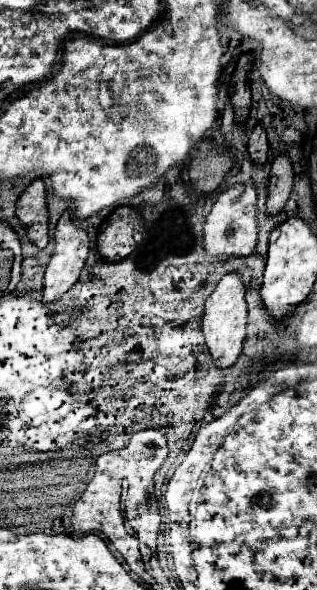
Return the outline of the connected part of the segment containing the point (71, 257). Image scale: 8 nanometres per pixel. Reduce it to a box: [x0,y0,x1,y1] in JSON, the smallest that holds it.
[43,210,89,302]

